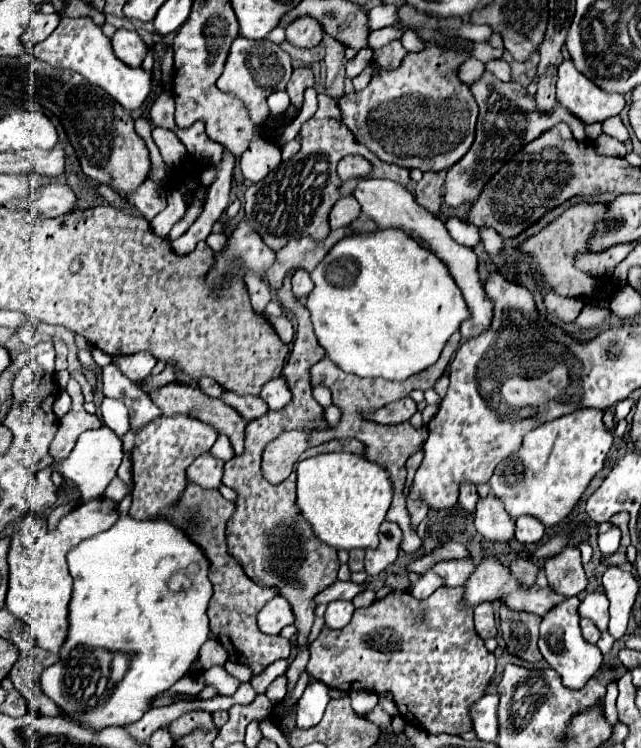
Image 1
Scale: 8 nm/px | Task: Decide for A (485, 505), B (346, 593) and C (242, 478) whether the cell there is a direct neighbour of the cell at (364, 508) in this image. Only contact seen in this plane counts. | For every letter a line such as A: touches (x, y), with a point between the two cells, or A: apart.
A: apart
B: apart
C: touches (307, 521)

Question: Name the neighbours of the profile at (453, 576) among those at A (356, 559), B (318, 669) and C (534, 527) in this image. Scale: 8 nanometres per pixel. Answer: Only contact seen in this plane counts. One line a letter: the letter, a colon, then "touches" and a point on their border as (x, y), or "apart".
A: apart
B: touches (453, 586)
C: apart

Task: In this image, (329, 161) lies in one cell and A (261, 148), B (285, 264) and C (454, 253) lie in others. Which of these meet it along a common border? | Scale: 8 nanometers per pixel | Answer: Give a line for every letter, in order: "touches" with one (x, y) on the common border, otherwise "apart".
A: touches (266, 174)
B: touches (316, 239)
C: touches (389, 179)

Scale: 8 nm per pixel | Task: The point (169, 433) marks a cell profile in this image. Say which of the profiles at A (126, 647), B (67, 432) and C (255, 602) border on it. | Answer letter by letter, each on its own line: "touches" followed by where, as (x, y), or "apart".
A: touches (135, 517)
B: apart
C: touches (173, 501)

